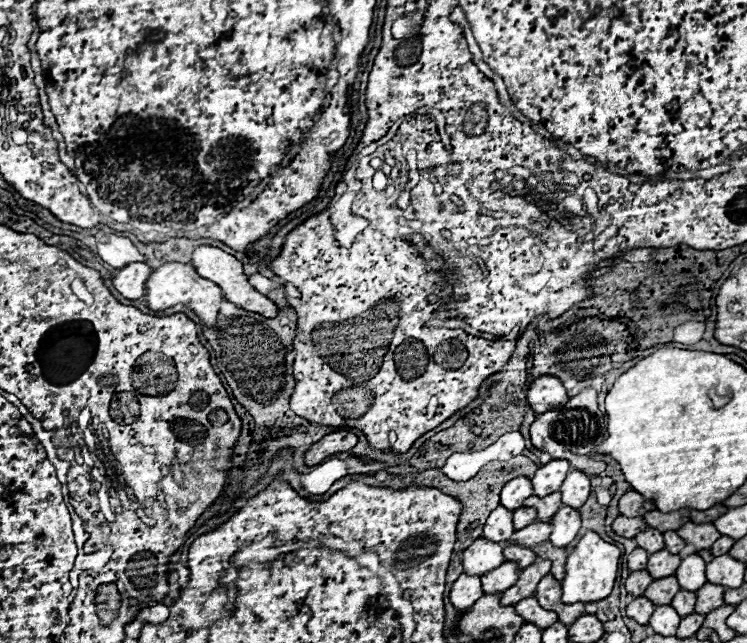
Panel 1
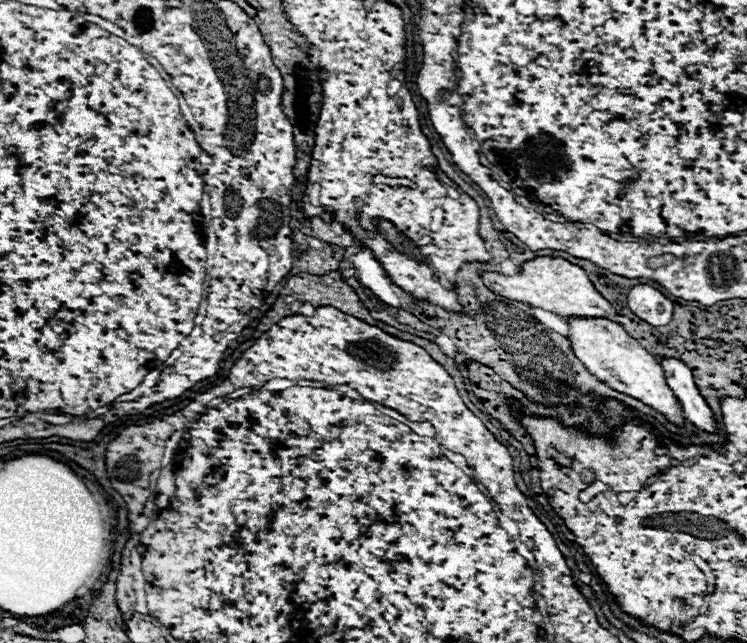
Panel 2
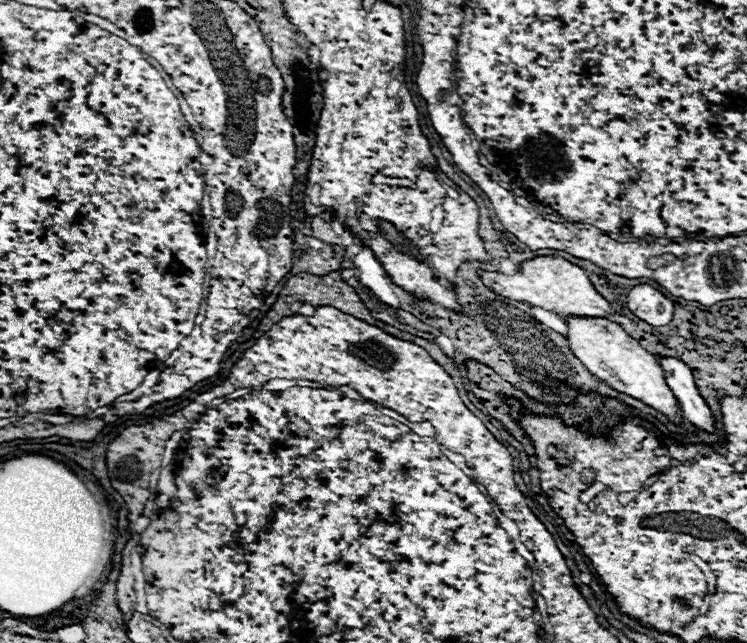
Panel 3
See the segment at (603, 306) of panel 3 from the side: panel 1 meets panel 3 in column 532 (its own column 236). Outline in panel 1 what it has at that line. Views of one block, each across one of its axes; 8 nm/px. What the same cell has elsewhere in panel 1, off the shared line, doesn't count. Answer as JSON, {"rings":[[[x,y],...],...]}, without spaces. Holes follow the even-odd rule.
{"rings":[[[198,246],[192,254],[192,266],[196,268],[196,272],[202,278],[216,282],[222,288],[224,298],[228,302],[232,302],[238,308],[244,308],[248,312],[258,312],[258,314],[264,314],[266,318],[276,318],[278,306],[274,302],[270,302],[266,296],[262,296],[258,290],[254,290],[254,286],[248,282],[248,276],[242,272],[242,262],[236,260],[232,254],[226,254],[224,250],[214,248],[214,246]]]}

